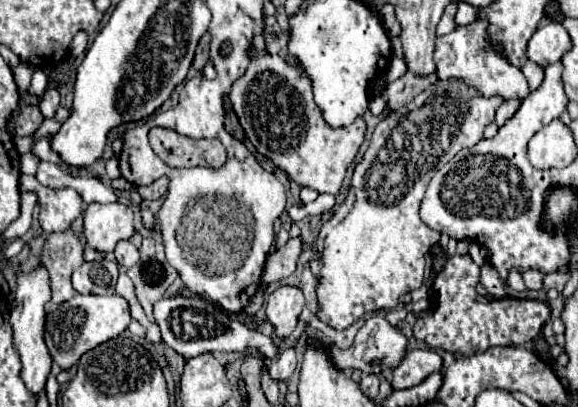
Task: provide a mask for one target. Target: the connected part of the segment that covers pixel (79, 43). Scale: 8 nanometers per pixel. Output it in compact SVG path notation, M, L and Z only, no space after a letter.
M79 31L71 42L69 52L72 57L77 57L88 48L88 35L84 31Z

